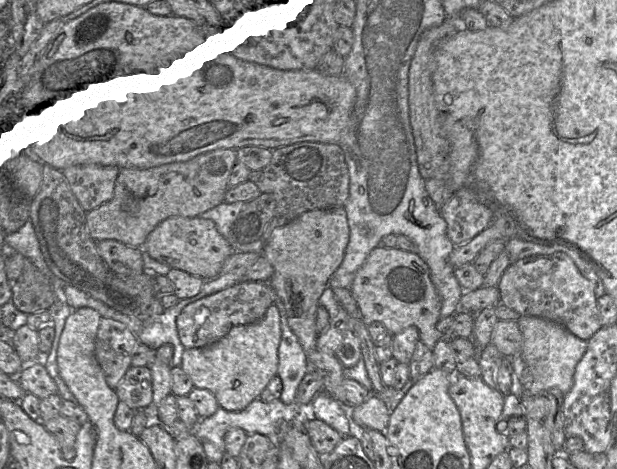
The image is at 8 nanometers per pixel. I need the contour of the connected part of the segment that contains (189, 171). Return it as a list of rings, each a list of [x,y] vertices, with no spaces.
[[[220,147],[207,150],[196,157],[150,168],[137,168],[129,165],[119,168],[110,201],[84,211],[86,228],[94,240],[116,239],[130,247],[143,248],[154,228],[165,219],[173,216],[199,217],[203,212],[224,202],[229,189],[228,178],[234,163],[238,161],[234,147]]]

